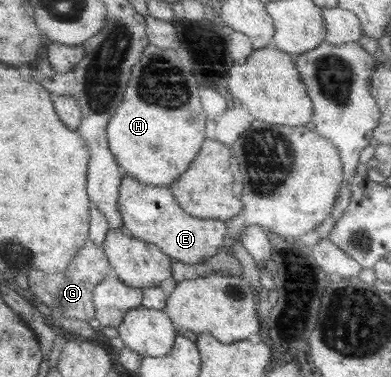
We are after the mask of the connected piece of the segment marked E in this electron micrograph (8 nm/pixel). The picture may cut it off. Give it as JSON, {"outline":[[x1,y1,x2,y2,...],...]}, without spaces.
{"outline":[[131,176,125,177,124,181,120,189,120,212,127,233,143,241,153,242,173,261,191,265,207,261,223,247,228,230,224,221,189,215,167,187,147,185]]}

